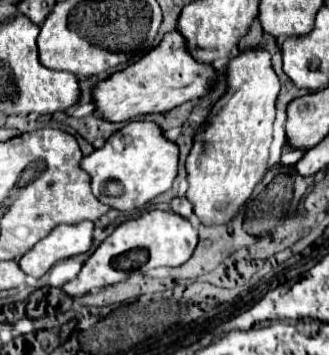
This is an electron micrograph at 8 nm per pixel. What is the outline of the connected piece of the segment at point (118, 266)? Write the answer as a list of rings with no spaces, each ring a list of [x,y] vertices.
[[[162,210],[146,212],[138,218],[122,222],[94,250],[94,254],[82,266],[80,274],[74,280],[70,280],[68,284],[64,284],[62,290],[72,298],[84,296],[84,294],[96,292],[108,284],[122,282],[130,276],[130,272],[140,270],[140,268],[146,272],[146,270],[160,268],[160,266],[180,266],[192,256],[196,244],[198,244],[198,232],[192,228],[192,224],[186,218],[182,218],[174,212],[162,212]]]

